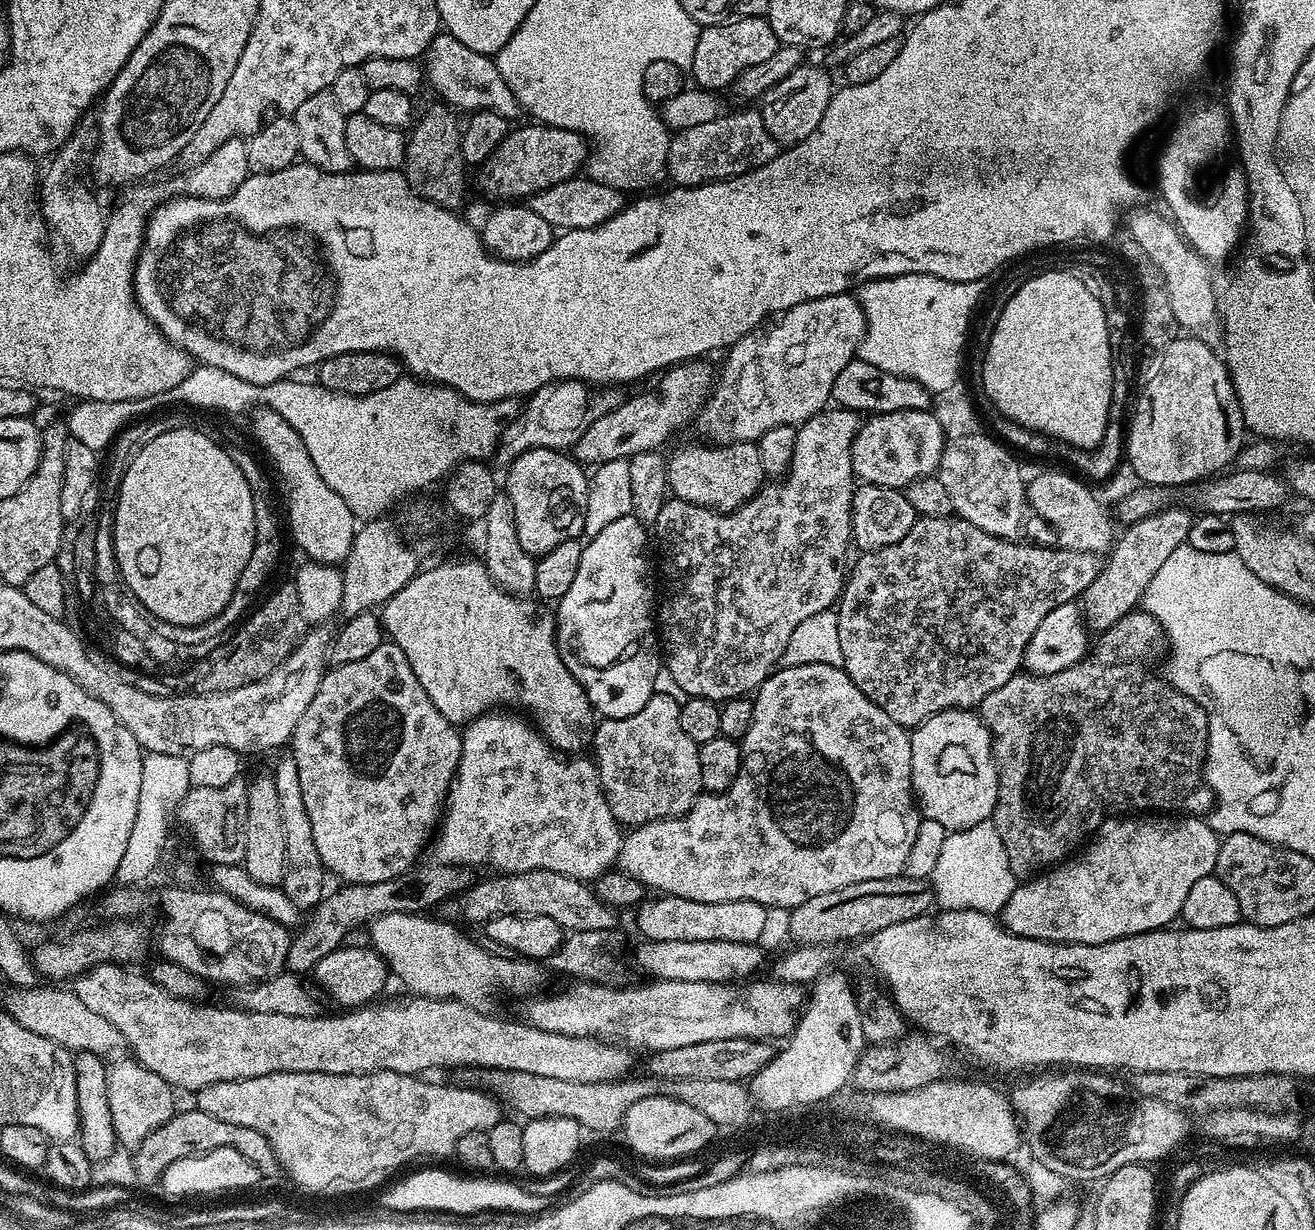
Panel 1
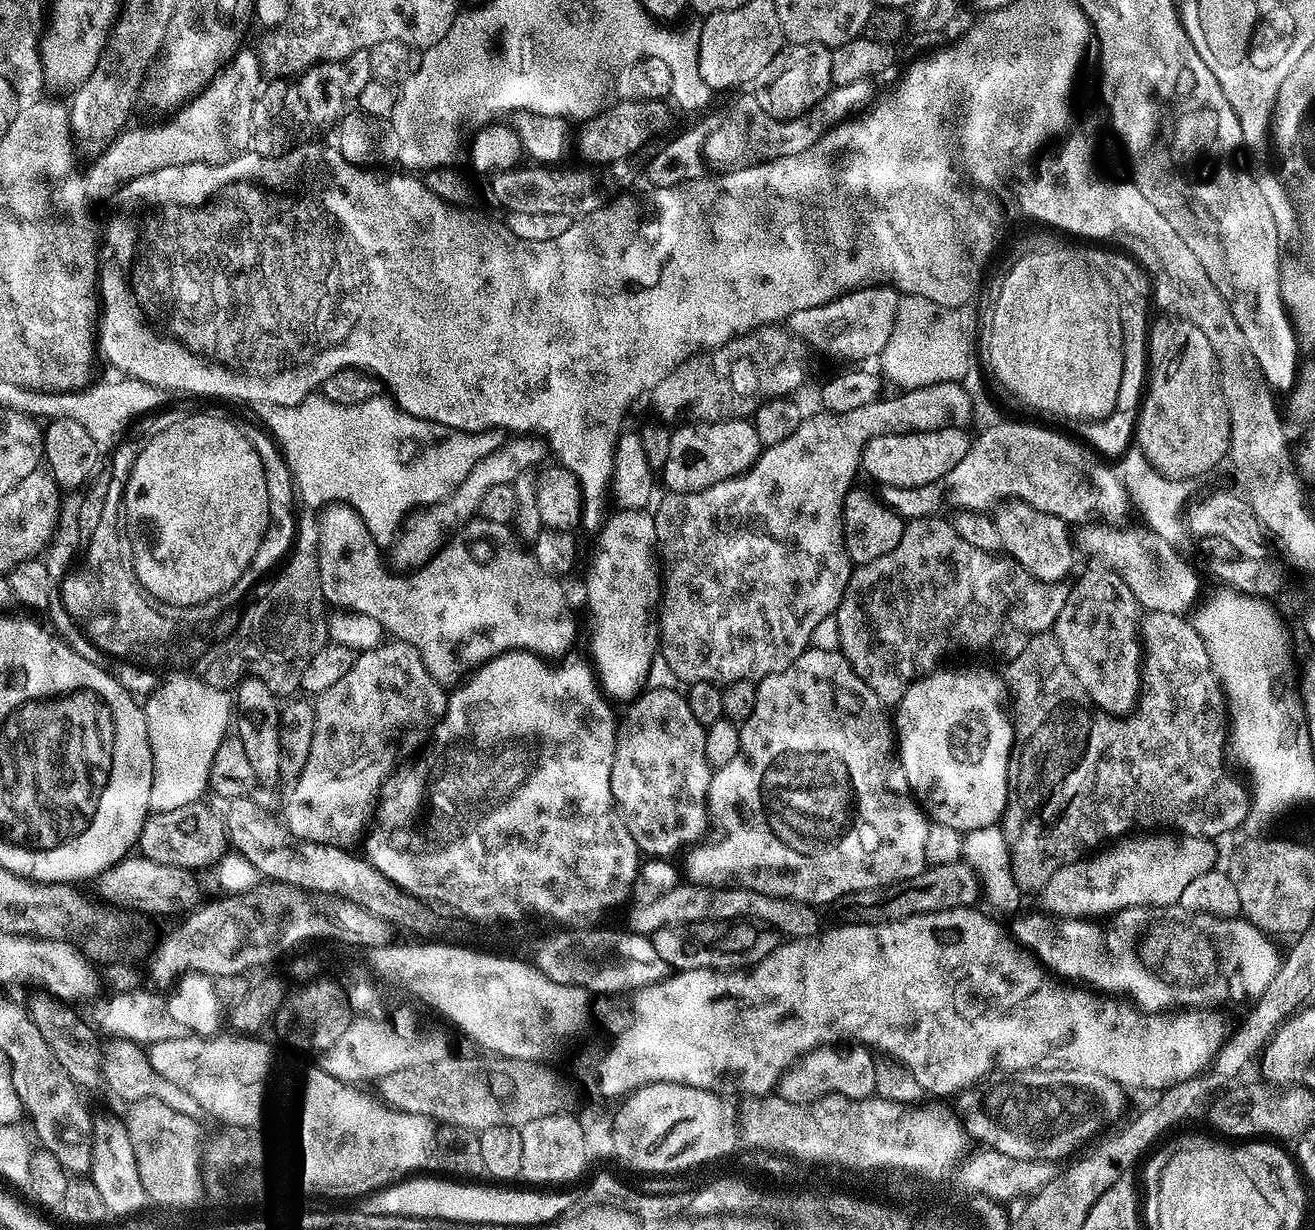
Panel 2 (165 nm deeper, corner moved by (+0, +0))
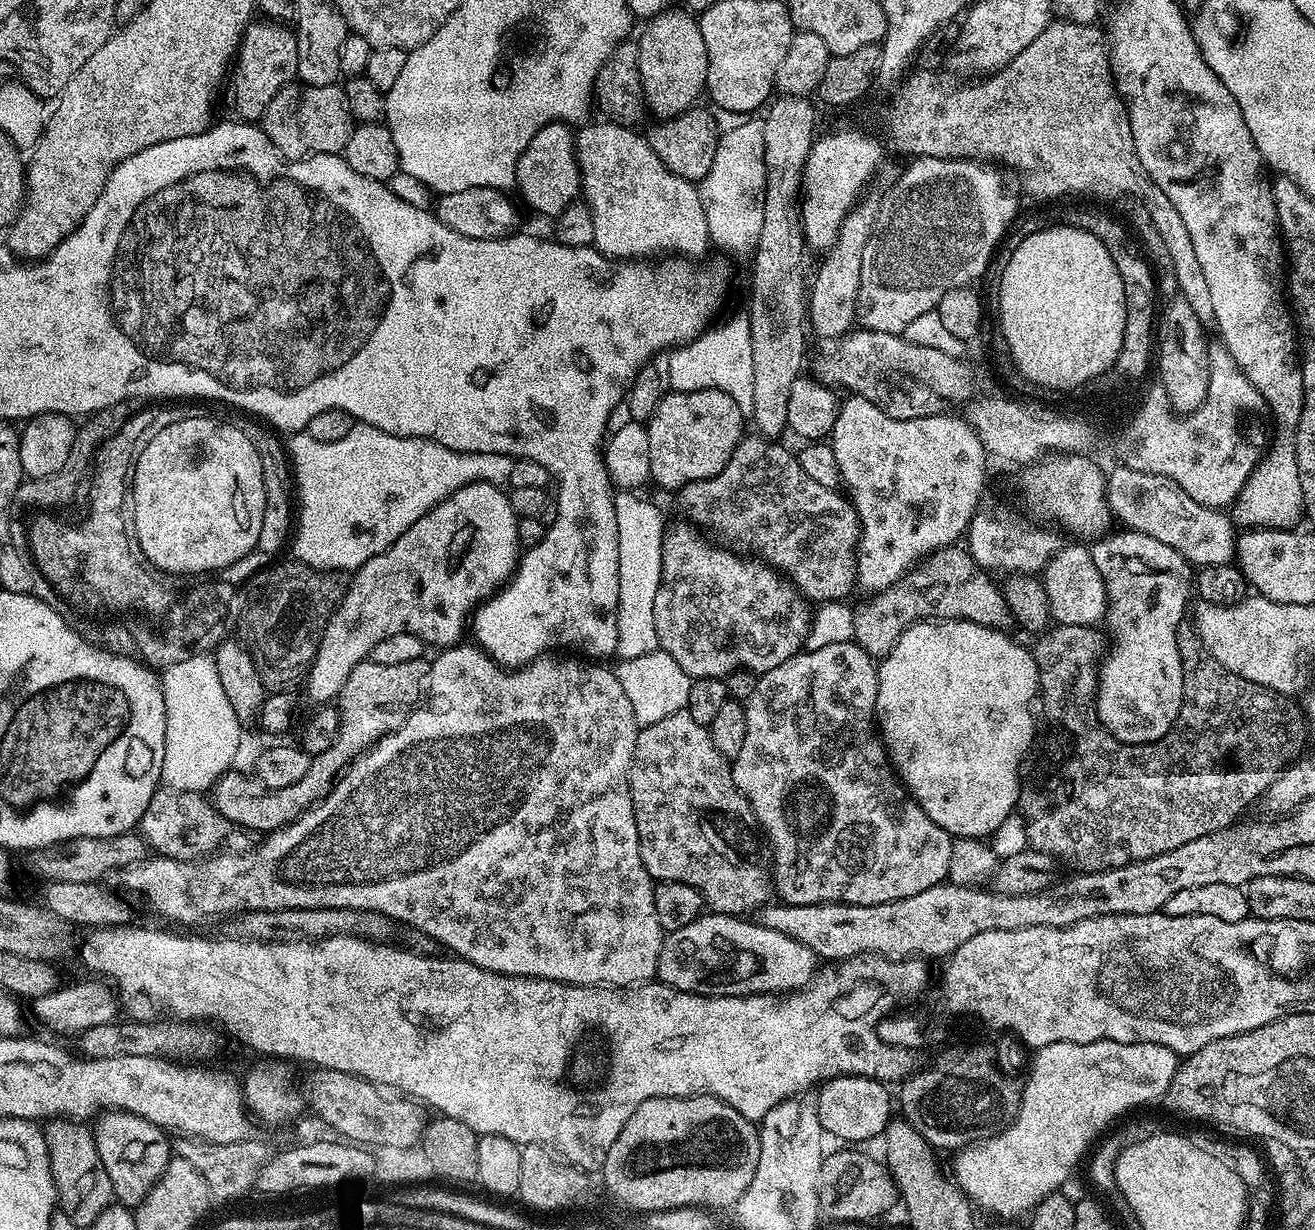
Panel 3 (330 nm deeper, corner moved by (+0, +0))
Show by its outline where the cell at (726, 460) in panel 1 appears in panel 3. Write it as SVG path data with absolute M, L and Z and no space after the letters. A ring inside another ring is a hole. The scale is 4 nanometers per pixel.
M694 390L693 392L669 391L667 394L664 394L656 412L646 424L648 437L650 438L651 479L653 481L657 480L664 488L679 490L687 486L690 482L698 482L699 480L705 480L714 474L718 474L722 470L722 466L726 466L726 462L730 462L730 454L734 454L734 450L740 445L741 439L745 435L746 429L744 429L744 420L746 424L746 413L738 406L738 402L734 402L734 398L730 398L730 394L726 394L722 390Z

